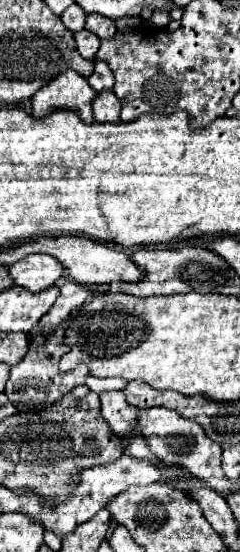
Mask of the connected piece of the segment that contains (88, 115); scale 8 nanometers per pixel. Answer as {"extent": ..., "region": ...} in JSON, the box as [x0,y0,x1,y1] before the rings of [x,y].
{"extent":[33,71,97,123],"region":[[[65,71],[49,85],[41,87],[33,99],[33,117],[47,117],[55,109],[71,109],[79,111],[79,117],[85,123],[93,123],[93,99],[97,93],[91,89],[85,77],[77,75],[77,71]]]}

